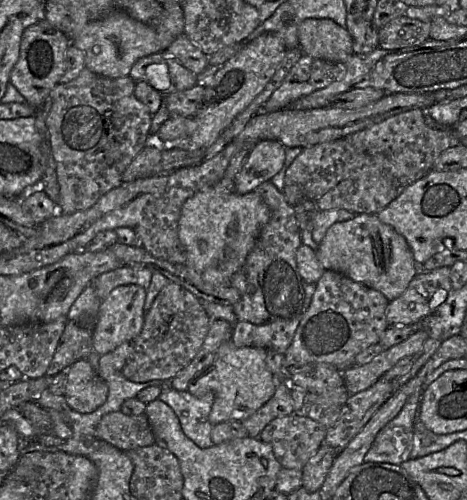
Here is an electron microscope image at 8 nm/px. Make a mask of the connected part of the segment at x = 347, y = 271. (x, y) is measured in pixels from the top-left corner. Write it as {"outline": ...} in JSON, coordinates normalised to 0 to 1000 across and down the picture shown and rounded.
{"outline":[[[764,428],[758,436],[713,448],[677,500],[681,522],[694,540],[711,540],[752,560],[818,586],[831,602],[852,596],[893,550],[893,528],[869,478],[842,454],[818,446],[805,430]]]}

